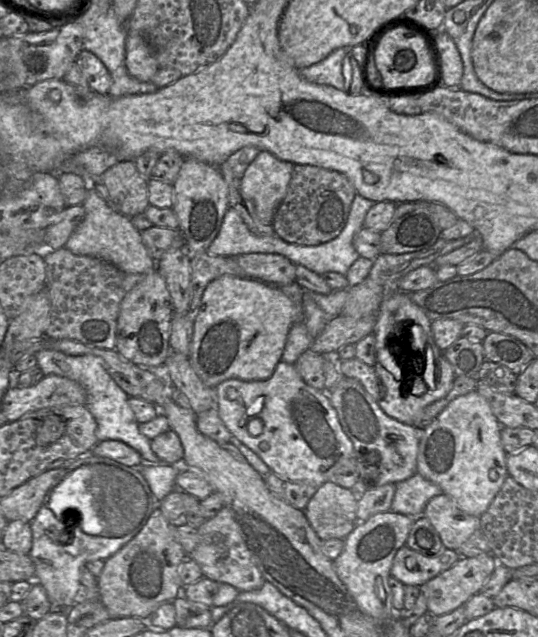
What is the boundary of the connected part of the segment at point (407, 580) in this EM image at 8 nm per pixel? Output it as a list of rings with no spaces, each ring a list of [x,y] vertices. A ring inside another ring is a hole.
[[[404,545],[397,551],[393,559],[391,576],[404,585],[421,587],[448,570],[459,559],[458,552],[452,549],[446,548],[436,556],[425,556]]]

